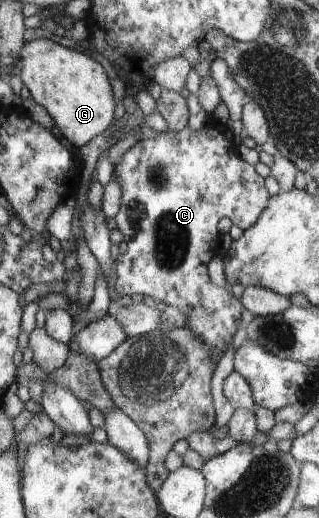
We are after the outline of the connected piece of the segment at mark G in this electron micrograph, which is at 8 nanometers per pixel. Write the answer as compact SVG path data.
M38 39L22 46L18 54L17 65L22 67L21 79L24 79L23 85L26 85L26 89L30 91L32 99L48 111L48 115L53 119L59 133L67 139L71 146L80 148L82 145L86 145L96 135L104 133L115 120L116 103L114 103L112 85L106 71L99 62L84 51L72 50L56 44L52 40Z

